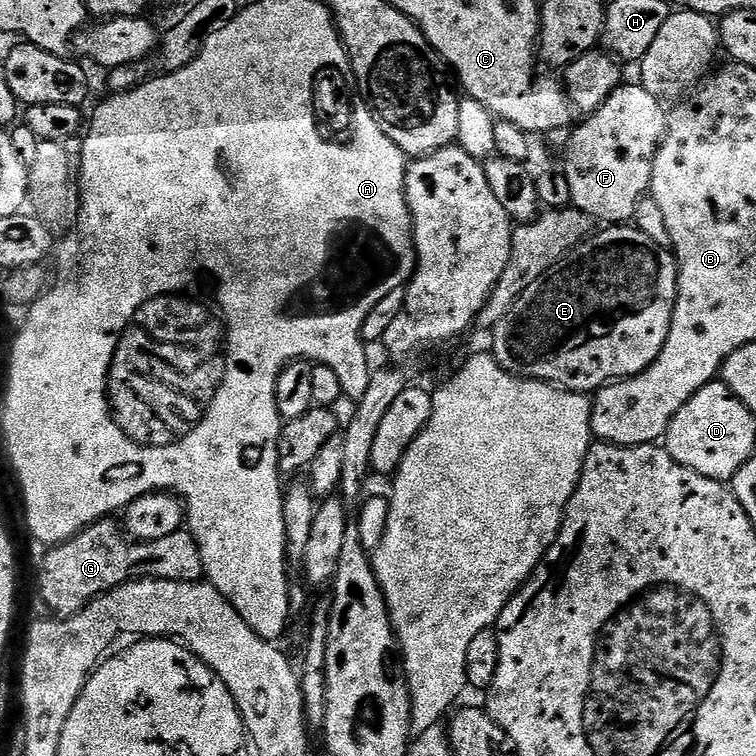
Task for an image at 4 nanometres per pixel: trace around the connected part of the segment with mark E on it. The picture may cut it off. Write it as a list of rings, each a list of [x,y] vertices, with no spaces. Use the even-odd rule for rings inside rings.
[[[604,226],[601,229],[601,232],[599,229],[587,240],[583,240],[581,244],[571,248],[558,263],[550,266],[550,270],[546,270],[542,274],[542,278],[538,278],[538,282],[530,282],[530,286],[526,286],[526,290],[522,290],[522,294],[516,299],[514,306],[510,306],[507,314],[497,322],[495,328],[491,329],[491,355],[495,356],[496,361],[510,374],[521,376],[527,380],[544,380],[548,384],[555,384],[558,388],[566,389],[567,392],[592,394],[603,388],[605,384],[611,384],[646,371],[658,358],[658,354],[670,334],[672,311],[676,305],[676,257],[669,249],[656,245],[635,226]]]

